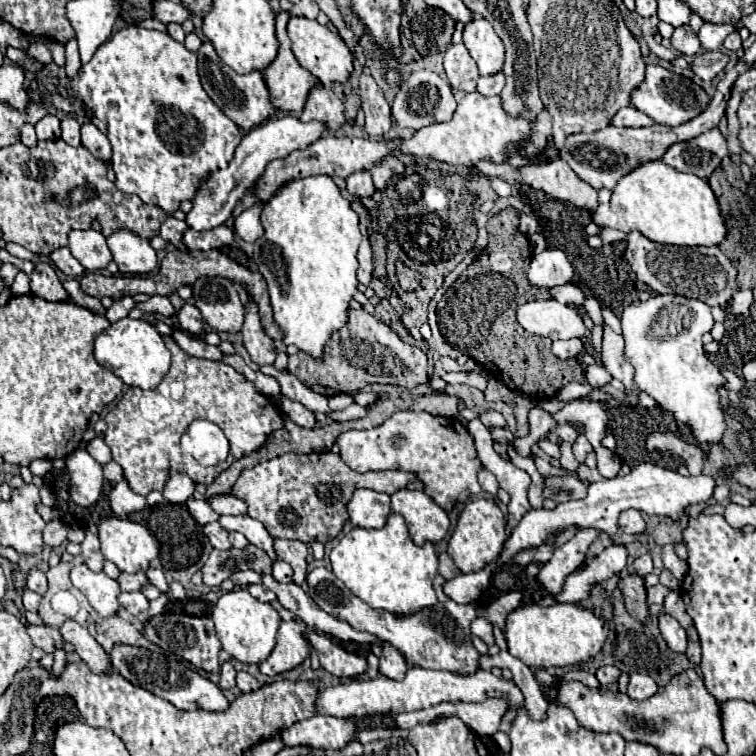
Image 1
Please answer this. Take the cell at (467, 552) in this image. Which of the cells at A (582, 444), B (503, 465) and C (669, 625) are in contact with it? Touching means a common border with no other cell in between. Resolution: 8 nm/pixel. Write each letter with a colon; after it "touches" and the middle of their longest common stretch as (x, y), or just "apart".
A: apart
B: touches (507, 525)
C: apart

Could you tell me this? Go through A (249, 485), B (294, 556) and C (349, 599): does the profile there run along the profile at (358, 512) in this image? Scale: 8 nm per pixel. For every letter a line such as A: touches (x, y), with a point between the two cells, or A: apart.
A: touches (362, 487)
B: apart
C: apart

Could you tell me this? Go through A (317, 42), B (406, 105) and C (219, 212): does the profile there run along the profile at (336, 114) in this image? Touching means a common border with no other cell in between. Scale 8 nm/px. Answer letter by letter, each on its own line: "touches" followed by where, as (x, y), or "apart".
A: touches (324, 83)
B: apart
C: touches (313, 119)

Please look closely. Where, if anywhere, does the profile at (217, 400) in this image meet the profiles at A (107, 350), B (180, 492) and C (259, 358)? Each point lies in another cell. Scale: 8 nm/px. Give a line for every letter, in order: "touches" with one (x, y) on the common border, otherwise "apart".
A: touches (163, 377)
B: touches (178, 471)
C: apart

